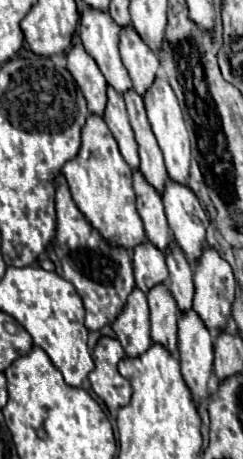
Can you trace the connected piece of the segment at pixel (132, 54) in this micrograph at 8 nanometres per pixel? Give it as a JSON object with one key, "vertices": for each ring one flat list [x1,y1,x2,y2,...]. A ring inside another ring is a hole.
{"vertices":[[124,26,120,28,120,56,122,62,132,78,134,90,138,94,144,94,146,88,150,88,150,84,154,82,154,76,160,68,156,54,148,48,148,44,138,36,138,32,134,30,134,26]]}

